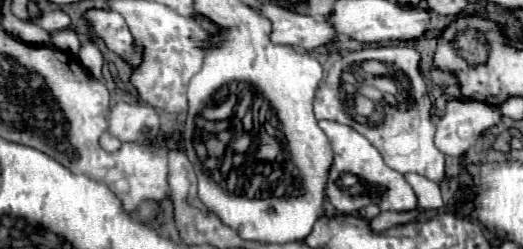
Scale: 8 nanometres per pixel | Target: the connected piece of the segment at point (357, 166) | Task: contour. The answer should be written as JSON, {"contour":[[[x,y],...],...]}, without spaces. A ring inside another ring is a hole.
{"contour":[[[319,121],[319,127],[325,131],[329,137],[331,149],[333,149],[333,165],[329,169],[329,179],[327,179],[327,189],[325,195],[333,203],[333,207],[341,213],[353,213],[355,209],[361,209],[369,203],[375,203],[381,207],[381,211],[407,211],[417,207],[417,197],[411,189],[411,185],[405,181],[405,177],[393,169],[389,169],[377,151],[377,147],[367,141],[361,133],[357,133],[353,127],[337,123],[337,121]],[[343,173],[353,173],[359,177],[359,183],[353,185],[353,189],[341,191],[337,187],[337,177]]]}

